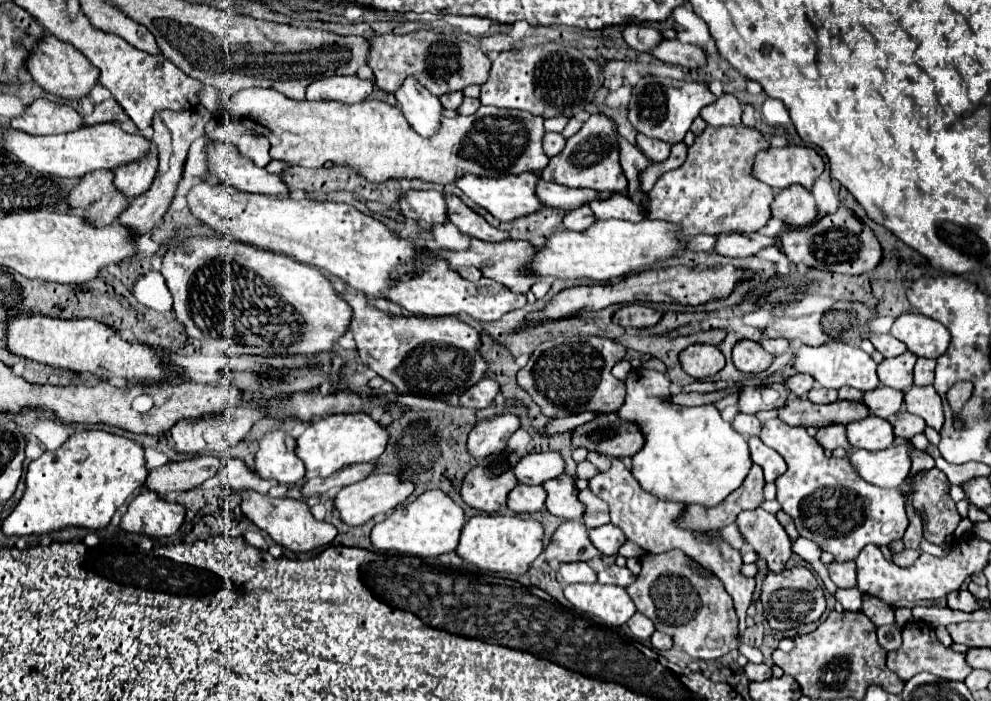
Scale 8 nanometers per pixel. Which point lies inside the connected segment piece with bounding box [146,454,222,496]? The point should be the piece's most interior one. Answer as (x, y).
(185, 475)

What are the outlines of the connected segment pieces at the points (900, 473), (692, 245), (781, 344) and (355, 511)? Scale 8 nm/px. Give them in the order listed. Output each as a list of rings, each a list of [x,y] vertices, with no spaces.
[[[908,440],[900,446],[892,446],[878,452],[854,450],[850,460],[866,482],[876,484],[880,488],[898,488],[910,472],[910,452],[914,448],[916,446]]]
[[[700,234],[700,236],[696,236],[696,238],[690,238],[690,240],[686,240],[684,248],[686,248],[686,250],[694,250],[694,252],[698,252],[698,250],[704,250],[704,252],[708,252],[708,250],[712,250],[712,248],[714,248],[714,244],[716,244],[716,236]]]
[[[766,338],[766,340],[760,340],[760,344],[762,344],[762,348],[766,350],[766,352],[770,352],[772,356],[780,356],[780,354],[784,354],[786,350],[788,350],[788,340],[772,340],[772,338]]]
[[[370,474],[366,480],[350,484],[346,488],[342,488],[336,496],[336,510],[340,514],[340,518],[350,524],[350,526],[360,526],[364,522],[368,522],[370,518],[374,518],[376,514],[384,514],[388,510],[394,510],[398,504],[402,504],[410,494],[414,492],[414,482],[402,480],[396,474]]]

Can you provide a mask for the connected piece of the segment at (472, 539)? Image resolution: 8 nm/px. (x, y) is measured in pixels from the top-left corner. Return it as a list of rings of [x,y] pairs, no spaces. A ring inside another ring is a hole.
[[[480,514],[466,522],[456,552],[458,556],[476,564],[482,570],[520,576],[544,550],[542,538],[544,538],[544,526],[538,520],[532,518],[524,520],[518,516],[502,516],[502,514],[492,514],[492,516]]]

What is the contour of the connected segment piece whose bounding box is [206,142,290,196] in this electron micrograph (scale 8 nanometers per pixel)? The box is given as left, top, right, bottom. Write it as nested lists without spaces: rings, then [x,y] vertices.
[[[218,142],[206,150],[208,170],[216,174],[224,184],[234,186],[240,192],[268,194],[268,196],[288,196],[290,188],[278,174],[258,168],[250,158],[242,156],[234,144]]]

